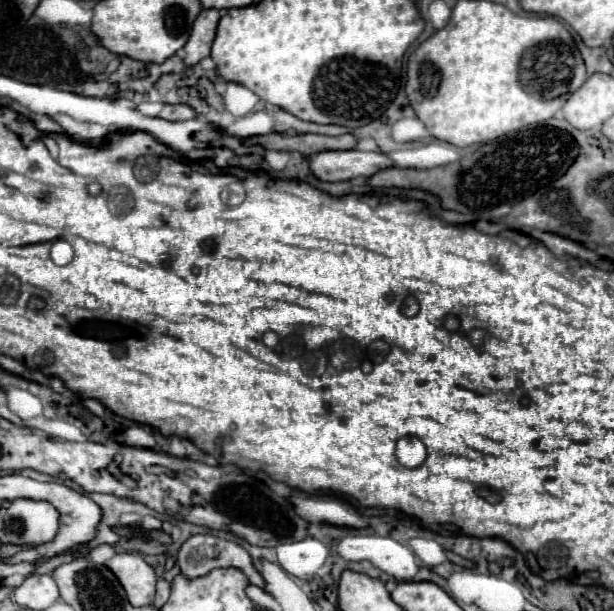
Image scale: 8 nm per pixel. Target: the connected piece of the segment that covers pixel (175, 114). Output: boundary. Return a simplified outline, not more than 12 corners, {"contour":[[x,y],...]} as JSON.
{"contour":[[165,105],[159,117],[169,121],[195,119],[195,109],[185,105]]}

